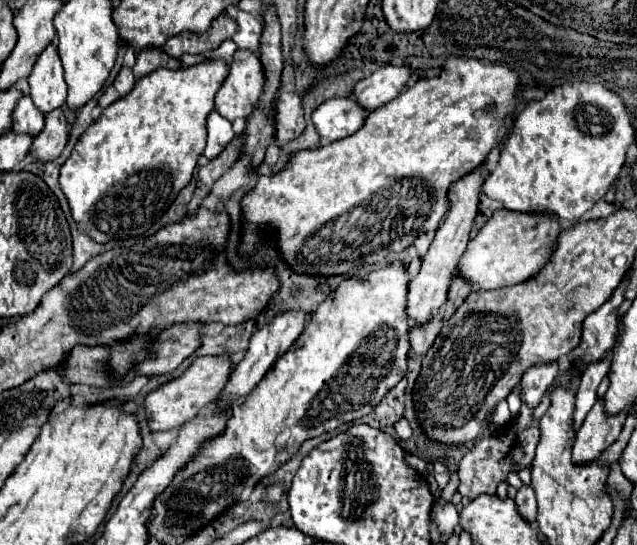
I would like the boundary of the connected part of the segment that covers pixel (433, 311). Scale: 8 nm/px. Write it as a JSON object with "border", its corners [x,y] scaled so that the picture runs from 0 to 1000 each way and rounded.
{"border":[[[754,301],[735,323],[725,323],[719,334],[713,334],[710,345],[703,349],[706,352],[706,360],[703,360],[706,382],[697,396],[697,407],[684,422],[681,444],[678,444],[672,466],[662,477],[656,506],[644,517],[644,528],[641,528],[641,561],[637,561],[637,569],[641,569],[644,587],[650,587],[650,591],[644,591],[644,598],[675,591],[678,583],[684,583],[694,572],[694,561],[700,558],[703,532],[706,532],[706,521],[710,521],[710,510],[713,510],[713,495],[716,495],[719,477],[725,473],[725,466],[732,459],[735,429],[738,429],[738,422],[744,415],[744,404],[747,404],[747,393],[750,393],[754,345],[760,338],[760,323],[763,323],[760,319],[760,301]]]}

